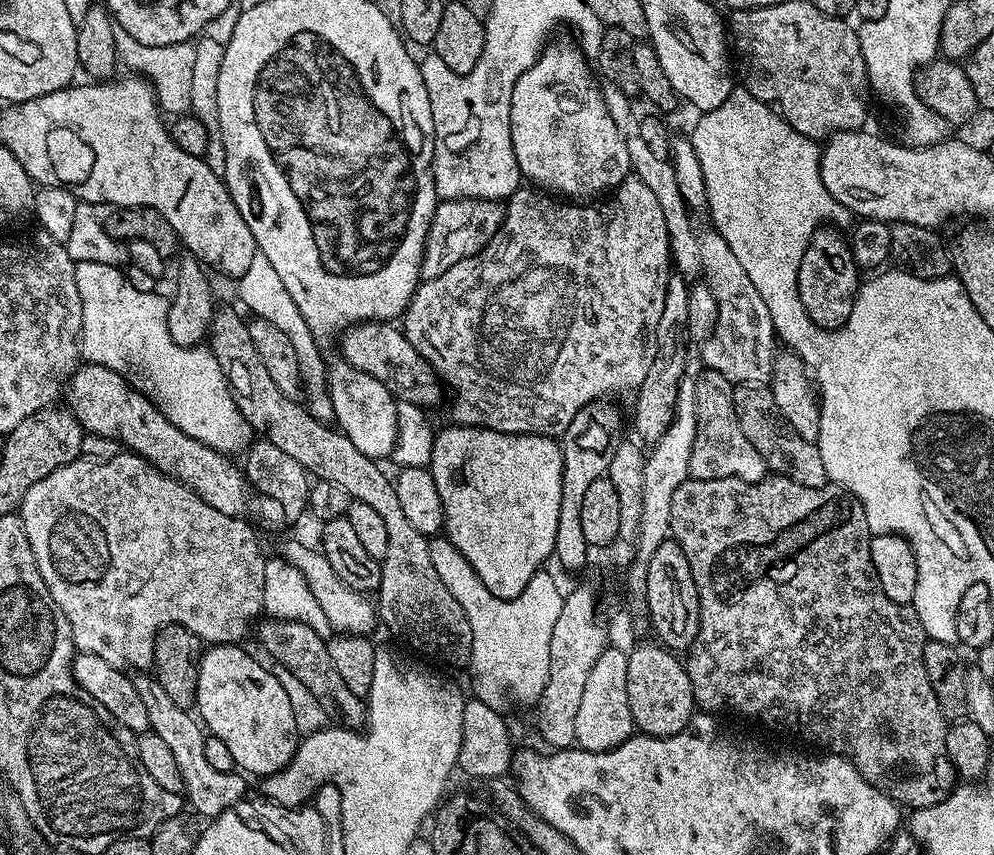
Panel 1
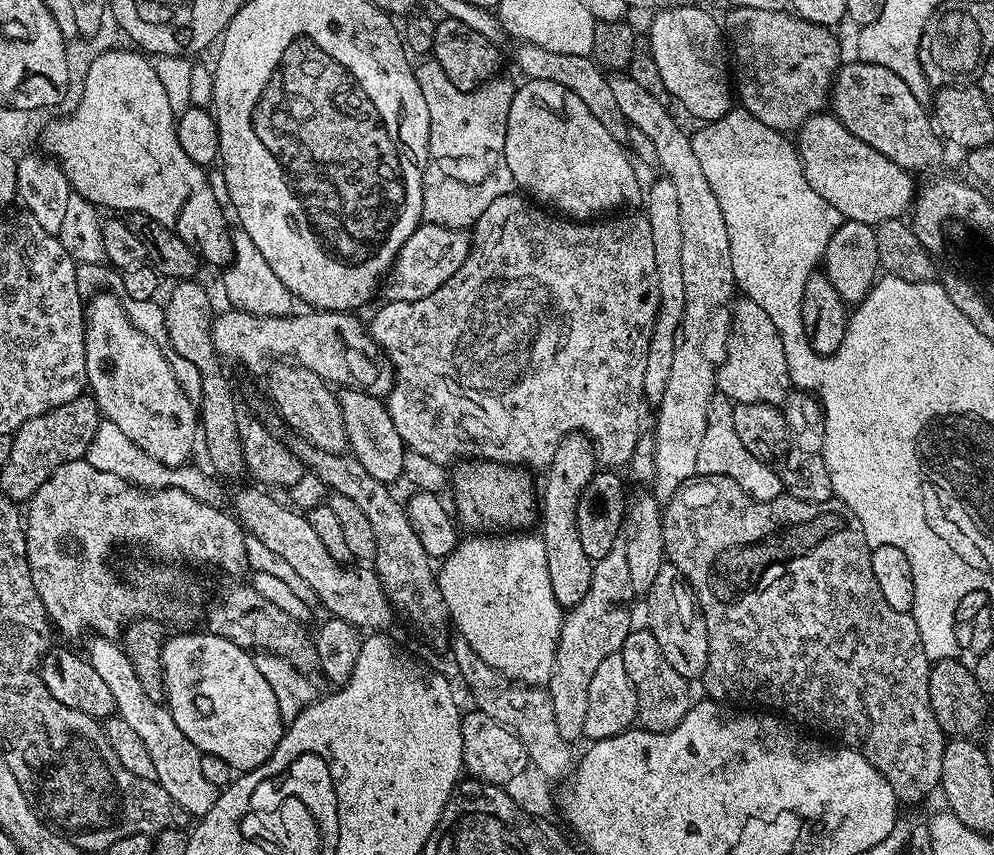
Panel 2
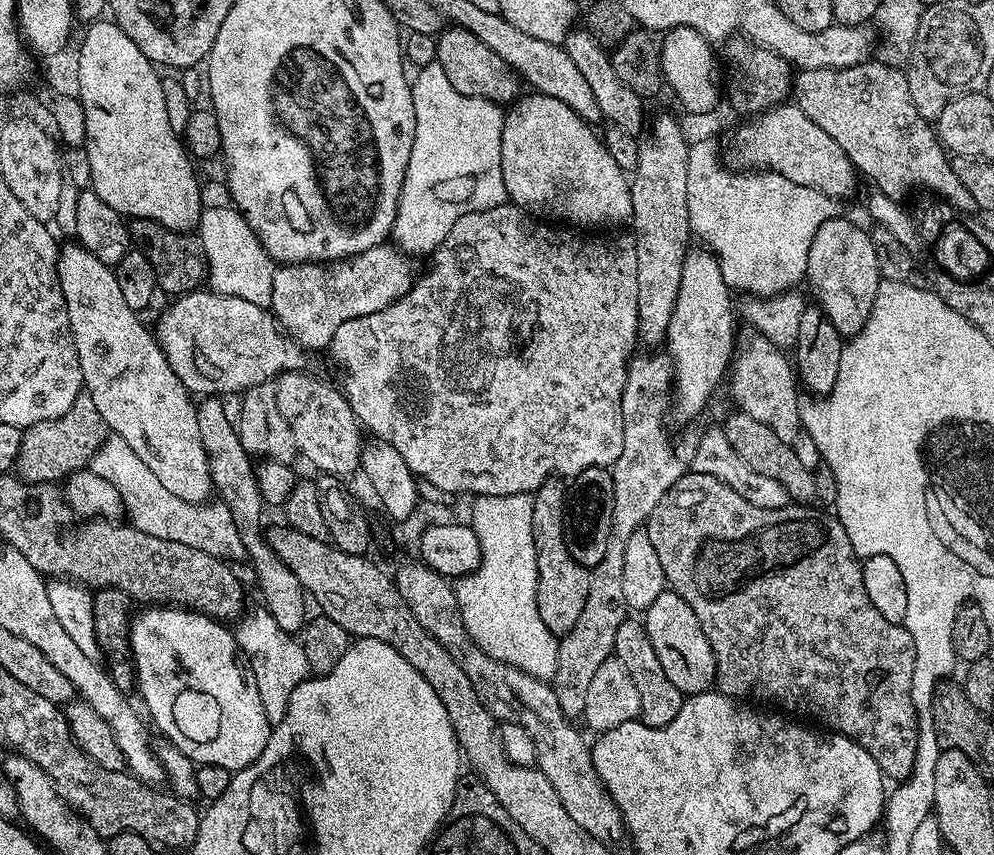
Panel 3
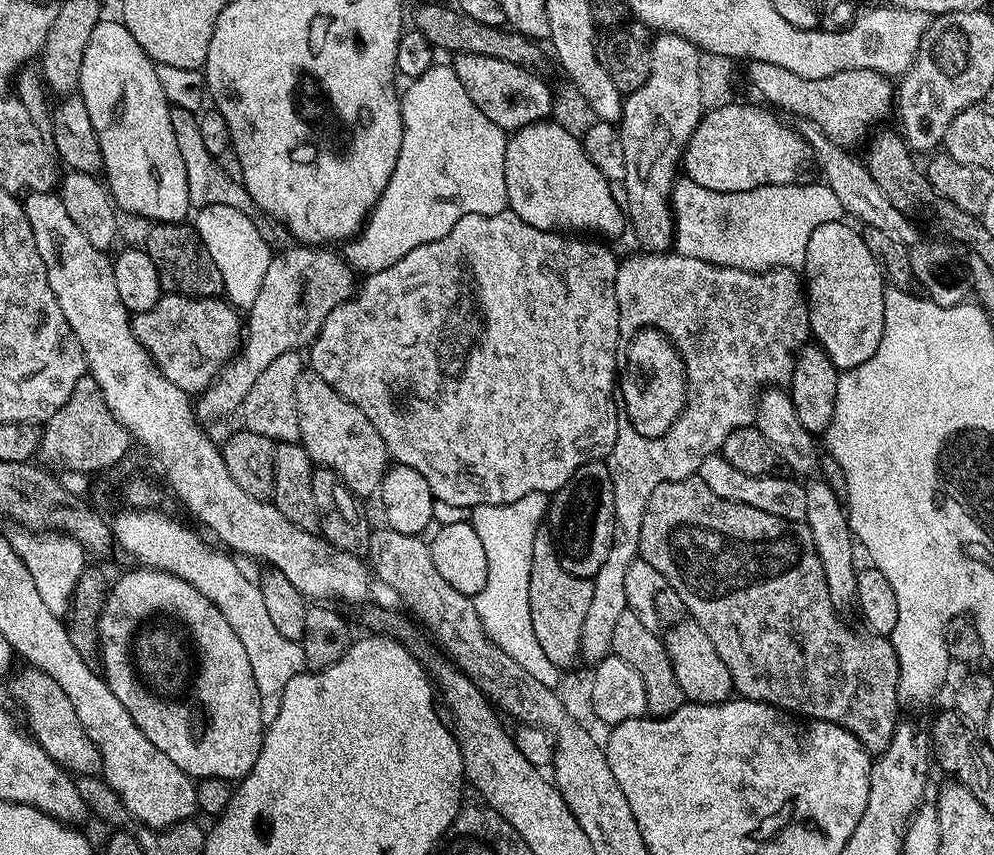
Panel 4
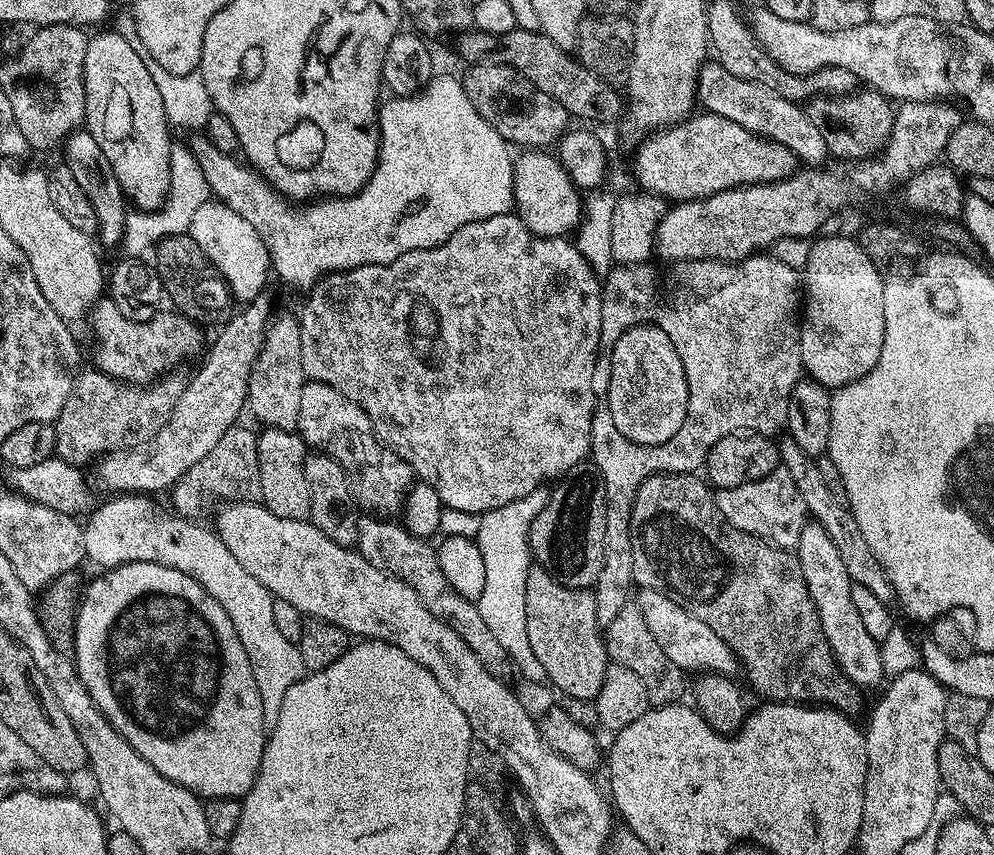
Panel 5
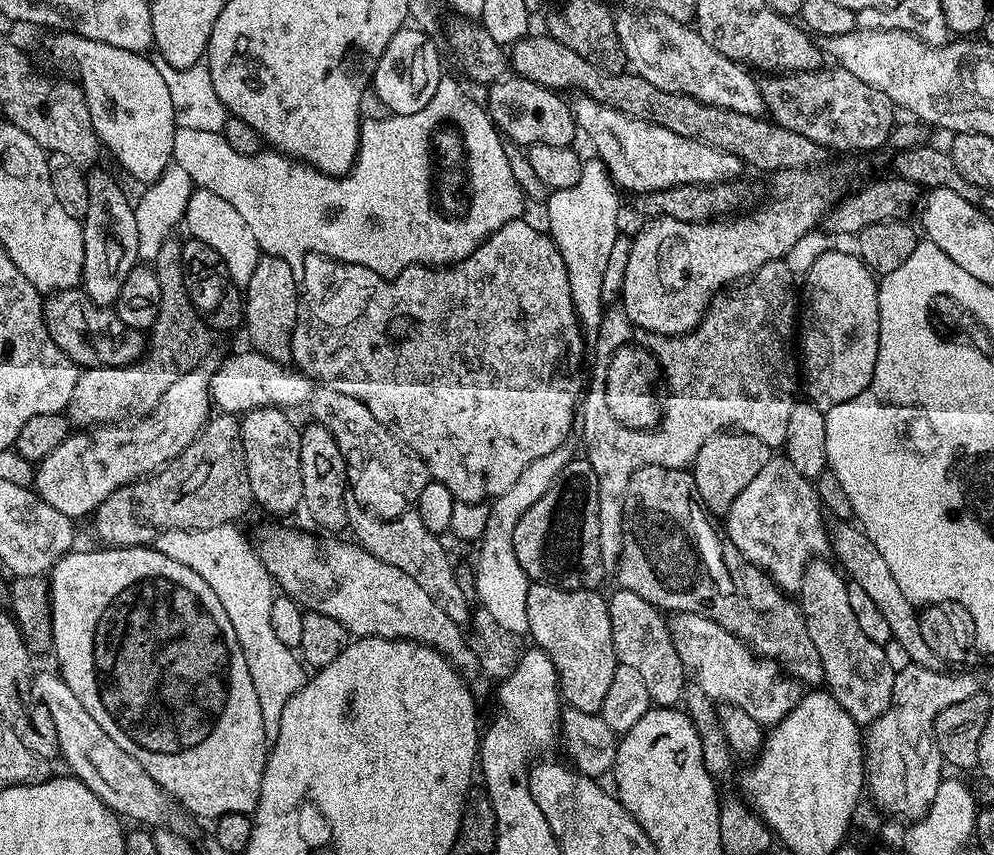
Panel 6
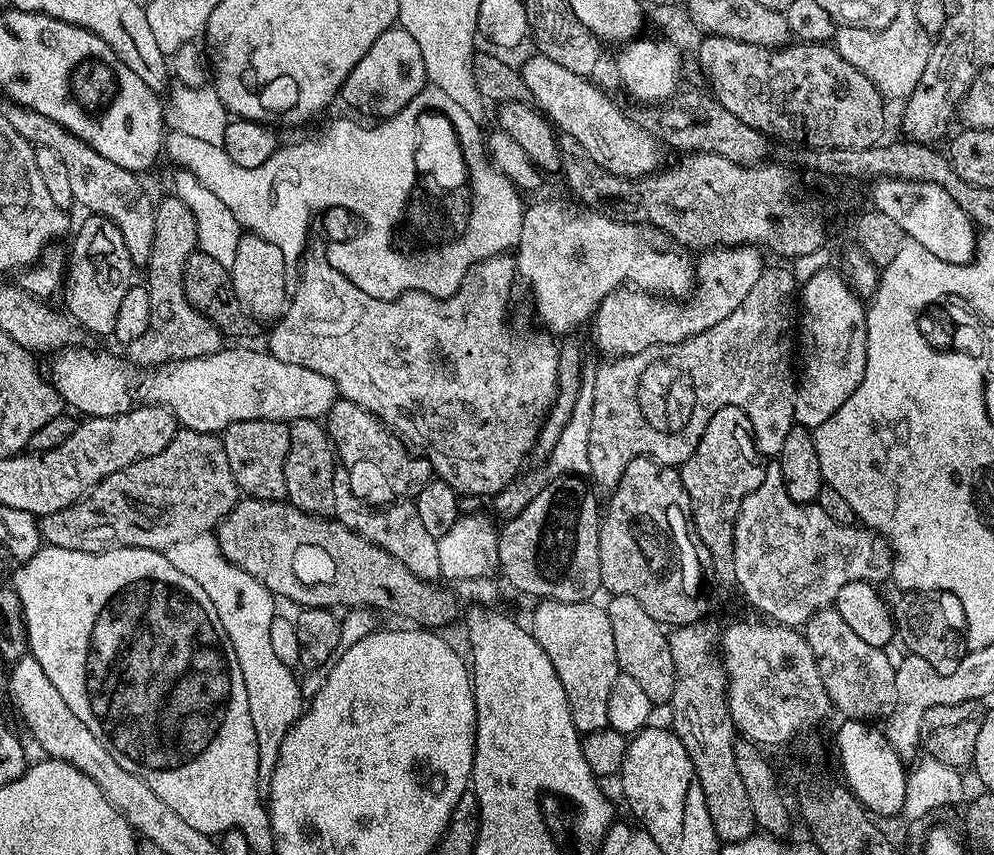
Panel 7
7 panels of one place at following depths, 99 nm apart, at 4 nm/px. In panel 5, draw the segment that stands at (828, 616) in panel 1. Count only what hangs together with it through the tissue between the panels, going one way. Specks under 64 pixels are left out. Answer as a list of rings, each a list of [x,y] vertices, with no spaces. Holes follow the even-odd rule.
[[[661,474],[646,478],[642,486],[638,486],[638,494],[634,498],[634,506],[630,514],[630,546],[634,550],[634,581],[640,588],[655,588],[668,593],[677,604],[680,604],[694,618],[706,622],[710,626],[713,636],[722,638],[736,656],[736,663],[742,669],[744,676],[748,679],[748,684],[757,692],[764,696],[765,701],[779,702],[782,704],[807,704],[809,706],[823,706],[835,708],[837,712],[853,714],[860,708],[861,693],[843,675],[835,658],[832,656],[831,647],[827,644],[823,636],[822,626],[819,624],[818,610],[811,600],[810,590],[807,589],[806,580],[803,578],[802,566],[799,565],[797,557],[789,549],[775,548],[757,536],[746,534],[738,530],[733,524],[724,521],[724,516],[716,509],[716,501],[709,485],[703,479],[699,480],[696,474]]]

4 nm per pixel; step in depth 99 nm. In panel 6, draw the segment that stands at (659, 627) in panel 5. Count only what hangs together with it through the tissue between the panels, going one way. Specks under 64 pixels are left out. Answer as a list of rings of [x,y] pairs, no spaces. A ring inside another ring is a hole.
[[[693,612],[675,613],[670,620],[670,631],[674,650],[685,673],[709,700],[733,704],[738,710],[746,710],[746,714],[750,714],[750,718],[762,726],[777,724],[784,717],[786,676],[775,660],[757,658],[748,645],[718,626],[718,622]]]

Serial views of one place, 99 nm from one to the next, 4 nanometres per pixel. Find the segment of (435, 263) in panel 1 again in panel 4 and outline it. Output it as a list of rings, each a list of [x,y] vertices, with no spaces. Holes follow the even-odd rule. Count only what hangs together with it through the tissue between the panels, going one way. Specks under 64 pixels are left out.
[[[292,246],[285,252],[277,251],[266,278],[258,290],[258,298],[246,312],[246,327],[242,332],[242,347],[229,360],[224,371],[212,381],[209,388],[199,393],[194,409],[201,421],[220,420],[223,416],[239,413],[254,378],[283,352],[307,349],[322,331],[322,324],[336,306],[352,297],[358,287],[358,276],[343,255],[323,252],[320,246]]]

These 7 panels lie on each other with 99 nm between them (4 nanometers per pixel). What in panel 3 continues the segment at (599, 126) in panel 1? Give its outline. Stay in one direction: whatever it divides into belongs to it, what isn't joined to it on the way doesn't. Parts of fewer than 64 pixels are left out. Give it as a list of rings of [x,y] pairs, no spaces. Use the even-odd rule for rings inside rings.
[[[541,92],[523,95],[512,107],[507,109],[502,126],[502,182],[506,182],[508,200],[537,218],[543,218],[548,222],[559,222],[564,226],[575,226],[580,230],[604,230],[600,228],[616,228],[619,224],[627,225],[632,218],[630,176],[629,173],[620,169],[618,162],[614,162],[614,158],[610,156],[610,150],[606,150],[603,139],[596,131],[597,129],[588,121],[583,120],[578,114],[574,114],[574,110],[570,110],[570,106],[566,106],[566,102],[558,102],[558,98],[544,96]]]

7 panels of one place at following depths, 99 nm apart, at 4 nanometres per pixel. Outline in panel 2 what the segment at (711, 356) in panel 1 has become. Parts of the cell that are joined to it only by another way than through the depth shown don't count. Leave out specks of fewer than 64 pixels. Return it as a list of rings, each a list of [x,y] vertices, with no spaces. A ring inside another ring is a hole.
[[[521,43],[516,52],[516,64],[520,67],[521,77],[529,80],[546,80],[558,82],[558,86],[566,86],[566,90],[574,90],[582,102],[590,109],[590,114],[614,134],[621,142],[627,141],[630,125],[624,119],[622,110],[618,107],[618,101],[614,99],[614,90],[610,90],[610,82],[605,69],[601,68],[591,56],[579,56],[569,52],[555,52],[554,50],[542,50],[537,44]],[[740,298],[732,305],[732,325],[726,346],[726,358],[716,369],[716,387],[719,395],[733,404],[783,405],[790,395],[790,381],[786,354],[782,351],[782,338],[774,330],[766,310],[758,302]]]

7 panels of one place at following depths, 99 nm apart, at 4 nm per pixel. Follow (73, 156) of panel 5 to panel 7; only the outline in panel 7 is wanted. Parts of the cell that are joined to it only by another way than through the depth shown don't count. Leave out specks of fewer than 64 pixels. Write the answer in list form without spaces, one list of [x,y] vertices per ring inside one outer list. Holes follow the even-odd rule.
[[[85,215],[80,229],[71,237],[72,253],[66,256],[66,279],[62,284],[62,297],[68,305],[66,311],[85,333],[111,337],[116,331],[118,306],[126,290],[134,286],[134,265],[130,250],[122,238],[122,230],[104,216]]]

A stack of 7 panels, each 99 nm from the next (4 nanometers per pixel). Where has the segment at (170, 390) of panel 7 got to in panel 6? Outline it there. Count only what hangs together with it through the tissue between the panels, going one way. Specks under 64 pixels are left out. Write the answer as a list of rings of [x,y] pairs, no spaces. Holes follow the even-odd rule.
[[[255,350],[232,356],[210,376],[212,403],[224,414],[247,414],[256,408],[293,410],[299,404],[307,405],[314,395],[313,381],[292,366],[279,364]]]

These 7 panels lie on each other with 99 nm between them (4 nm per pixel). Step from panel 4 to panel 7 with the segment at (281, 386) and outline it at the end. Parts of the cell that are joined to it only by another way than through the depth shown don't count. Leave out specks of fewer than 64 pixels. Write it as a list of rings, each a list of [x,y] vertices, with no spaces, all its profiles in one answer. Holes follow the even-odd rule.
[[[253,234],[241,235],[238,250],[234,254],[232,289],[240,307],[257,322],[275,322],[284,315],[290,303],[290,284],[288,288],[288,266],[290,260],[283,256],[282,250],[271,242]]]

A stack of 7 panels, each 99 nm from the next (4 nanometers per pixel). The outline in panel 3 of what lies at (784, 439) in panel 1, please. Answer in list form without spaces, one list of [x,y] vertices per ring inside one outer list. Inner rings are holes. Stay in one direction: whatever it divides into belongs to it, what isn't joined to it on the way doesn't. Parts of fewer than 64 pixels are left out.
[[[739,410],[733,411],[733,413],[728,421],[723,421],[722,427],[726,438],[730,438],[730,446],[734,446],[734,450],[738,450],[738,458],[742,458],[742,462],[746,462],[746,466],[750,466],[750,470],[754,470],[766,478],[774,478],[778,482],[782,482],[782,486],[786,486],[788,491],[789,501],[797,504],[815,505],[817,503],[816,491],[819,488],[821,505],[828,506],[835,501],[836,497],[832,494],[834,478],[830,480],[828,480],[828,476],[818,476],[817,478],[813,471],[802,466],[802,462],[798,462],[795,447],[782,442],[782,438],[778,438],[778,434],[774,434],[774,430],[770,430],[770,426],[758,422],[758,418],[750,418],[750,414]]]

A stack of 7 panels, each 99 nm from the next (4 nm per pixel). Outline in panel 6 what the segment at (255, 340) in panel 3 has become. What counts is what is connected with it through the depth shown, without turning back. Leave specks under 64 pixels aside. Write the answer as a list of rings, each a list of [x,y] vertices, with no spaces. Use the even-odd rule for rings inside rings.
[[[76,288],[53,292],[44,300],[44,325],[52,341],[84,368],[126,368],[146,352],[146,336],[141,329],[127,328],[115,310],[95,304]]]

